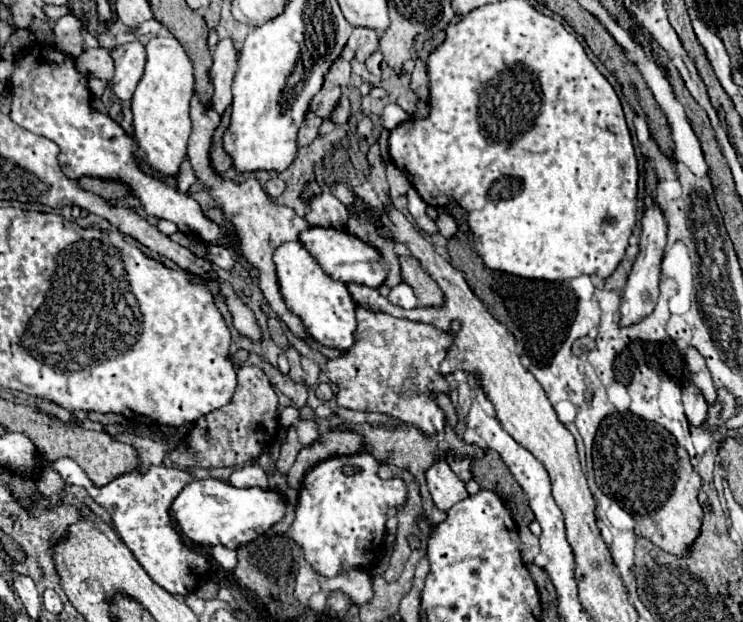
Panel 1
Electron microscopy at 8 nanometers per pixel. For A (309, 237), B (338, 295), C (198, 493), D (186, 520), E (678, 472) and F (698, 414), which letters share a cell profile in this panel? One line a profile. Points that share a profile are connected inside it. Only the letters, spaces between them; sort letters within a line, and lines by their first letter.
A
B
C D
E
F

